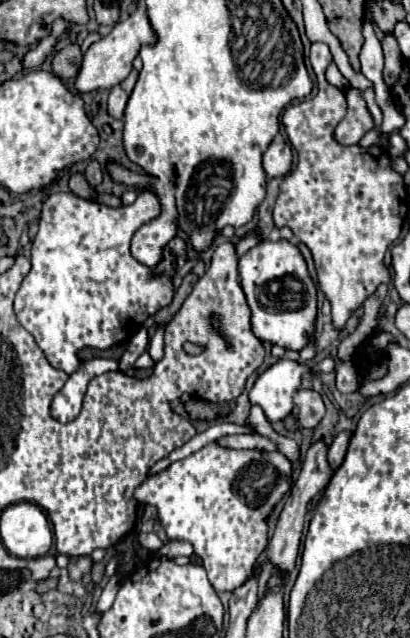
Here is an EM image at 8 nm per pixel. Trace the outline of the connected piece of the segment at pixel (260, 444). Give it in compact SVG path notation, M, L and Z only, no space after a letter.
M235 434L235 436L223 436L217 440L217 444L221 444L223 448L237 448L237 450L263 450L263 452L271 452L277 450L277 446L259 434Z

